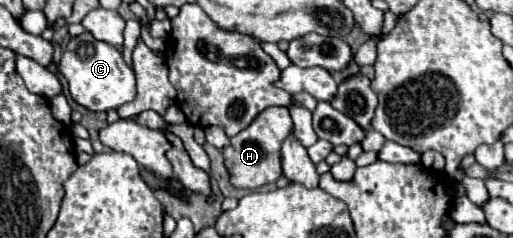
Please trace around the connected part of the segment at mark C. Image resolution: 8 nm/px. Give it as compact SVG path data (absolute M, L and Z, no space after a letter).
M87 31L69 41L57 69L67 79L71 97L79 105L87 107L89 111L117 109L123 103L129 103L129 101L135 99L135 73L123 61L121 51L115 49L113 45L109 45L109 43L93 39L93 35L87 33Z

